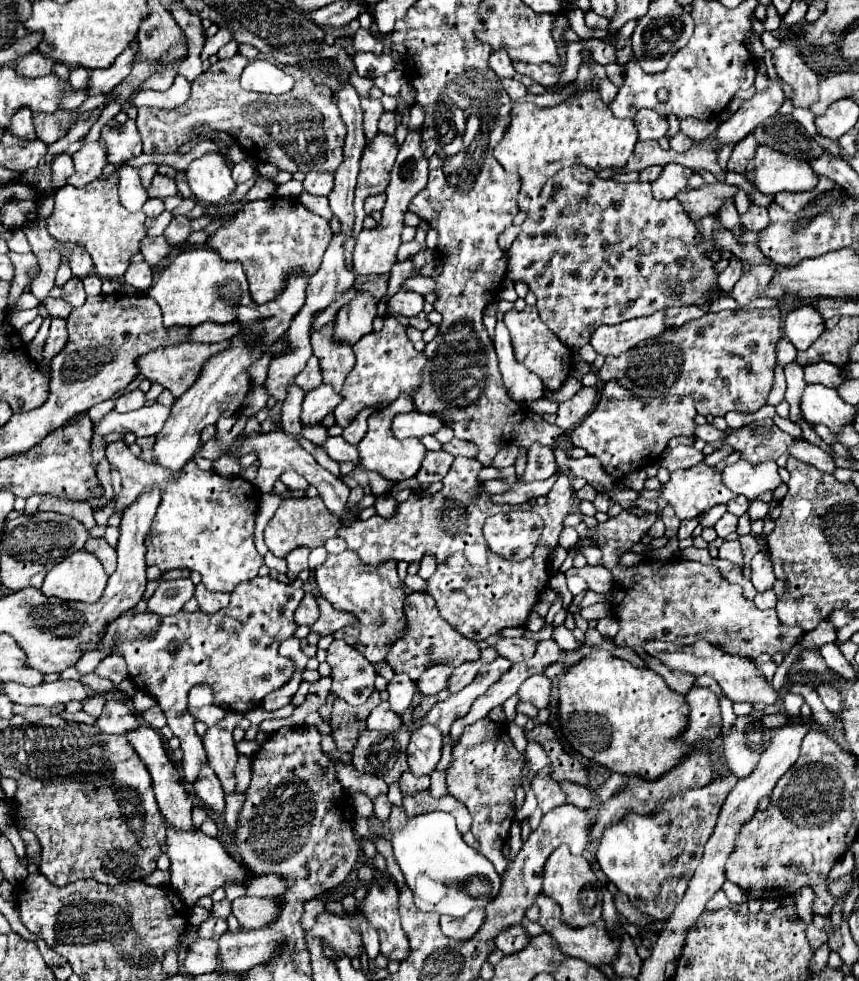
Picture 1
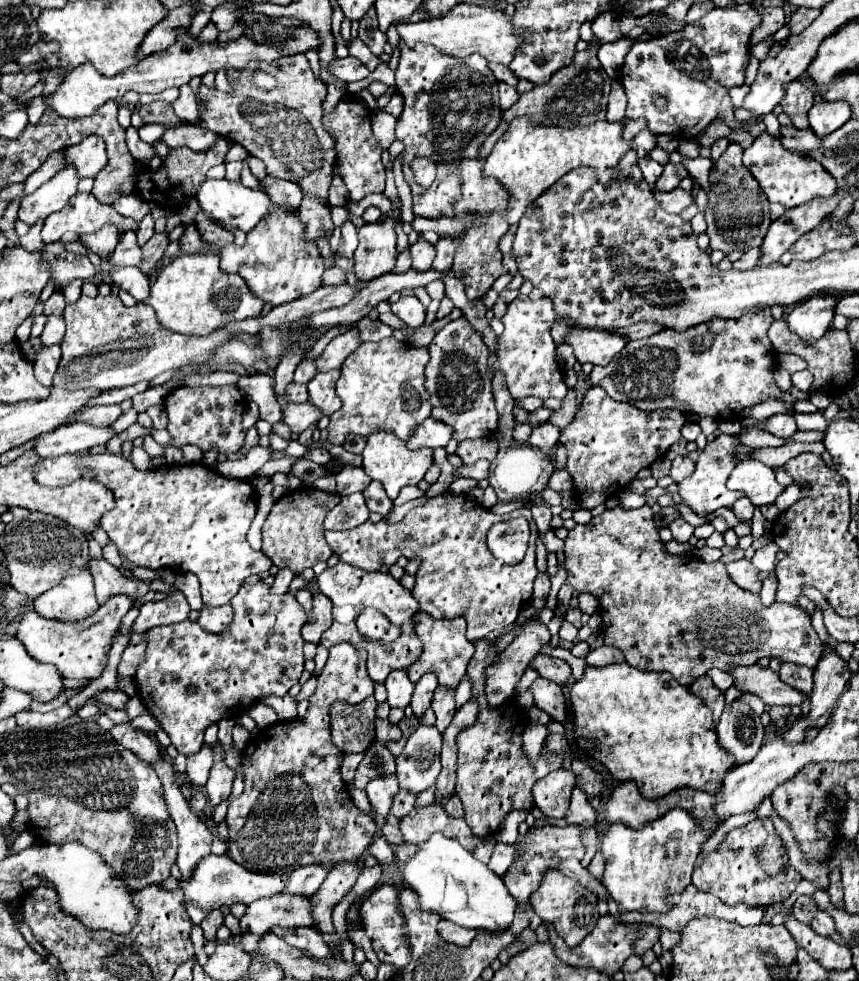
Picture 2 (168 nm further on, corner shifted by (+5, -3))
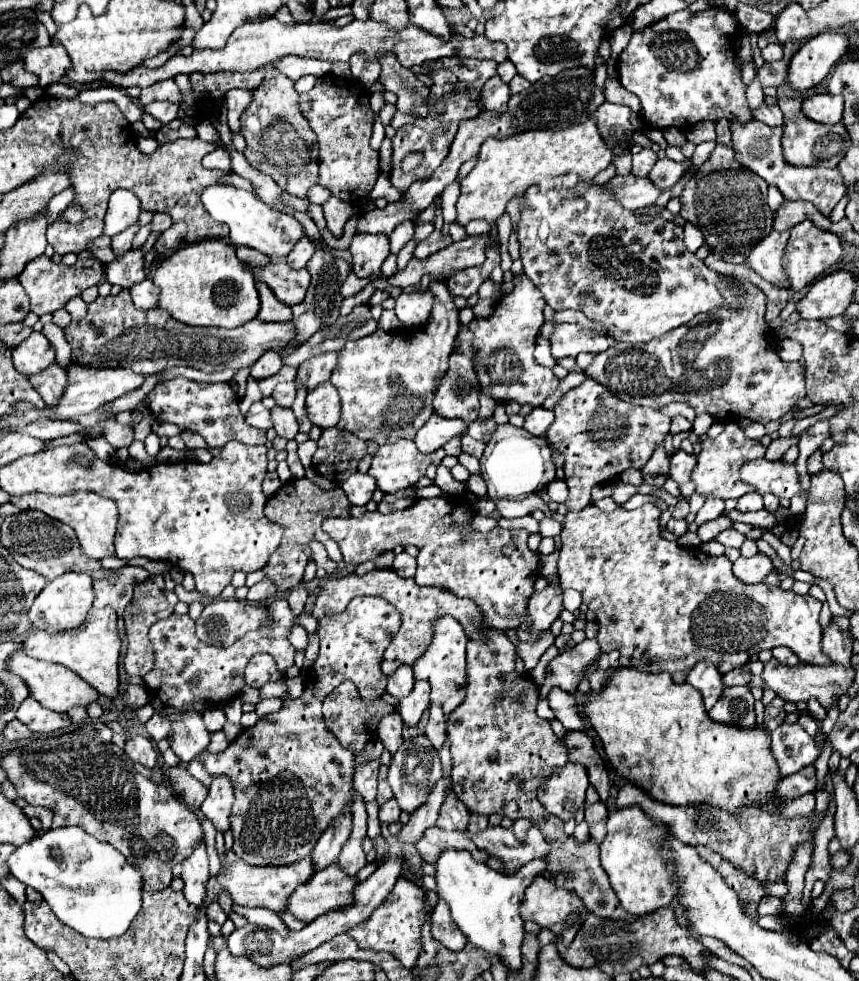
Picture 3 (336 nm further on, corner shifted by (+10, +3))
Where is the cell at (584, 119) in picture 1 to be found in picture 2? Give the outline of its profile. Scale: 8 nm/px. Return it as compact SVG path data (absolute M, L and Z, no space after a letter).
M514 119L504 137L494 145L492 153L484 161L484 177L498 179L504 189L508 191L508 207L504 211L504 217L508 223L518 223L526 207L542 195L554 181L564 177L564 173L572 169L594 169L594 171L606 171L616 169L620 157L628 151L628 143L622 141L622 125L620 123L608 123L598 121L594 125L586 127L546 127L546 125L534 125L530 121Z

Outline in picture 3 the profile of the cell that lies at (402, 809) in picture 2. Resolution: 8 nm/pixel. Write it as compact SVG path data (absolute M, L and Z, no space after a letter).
M389 799L385 805L381 805L379 819L385 823L393 823L393 821L399 821L399 813L401 813L401 809L397 807L397 801Z

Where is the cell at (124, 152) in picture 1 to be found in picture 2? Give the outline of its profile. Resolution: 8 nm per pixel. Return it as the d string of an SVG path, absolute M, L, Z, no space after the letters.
M86 137L82 143L72 145L62 151L64 153L64 167L72 165L78 171L78 177L96 177L100 169L106 165L106 149L100 137Z

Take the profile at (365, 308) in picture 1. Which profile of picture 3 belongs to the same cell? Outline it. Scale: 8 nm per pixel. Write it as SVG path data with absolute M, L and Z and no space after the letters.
M329 351L329 353L321 353L313 359L307 359L305 363L299 365L297 371L297 381L303 381L303 385L307 389L317 387L319 383L325 383L331 377L333 367L337 365L339 353L337 351Z

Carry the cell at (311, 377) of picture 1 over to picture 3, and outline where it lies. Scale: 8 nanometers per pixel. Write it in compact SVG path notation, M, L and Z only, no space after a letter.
M279 383L273 391L273 397L279 407L291 407L295 399L295 383Z

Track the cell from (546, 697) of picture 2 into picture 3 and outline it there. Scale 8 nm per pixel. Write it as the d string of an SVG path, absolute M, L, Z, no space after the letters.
M553 687L547 695L549 707L553 709L555 717L563 723L563 727L567 731L583 731L583 719L577 715L577 705L575 705L575 697L567 691L561 691L559 687Z

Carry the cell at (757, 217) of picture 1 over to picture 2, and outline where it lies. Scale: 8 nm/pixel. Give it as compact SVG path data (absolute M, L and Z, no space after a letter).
M730 143L720 159L714 161L714 167L710 171L710 191L704 217L708 223L706 233L710 237L710 247L720 249L726 255L732 251L760 247L766 229L772 223L768 199L762 193L758 181L754 181L752 173L742 165L742 147L736 143Z

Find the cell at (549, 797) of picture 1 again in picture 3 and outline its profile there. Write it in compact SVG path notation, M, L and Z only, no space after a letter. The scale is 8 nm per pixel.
M567 763L565 767L553 769L551 775L545 777L545 783L543 783L541 791L537 793L537 797L549 815L555 815L563 823L567 823L567 821L575 819L575 813L581 809L581 805L585 805L587 787L589 787L589 779L587 779L585 767L581 767L579 763Z

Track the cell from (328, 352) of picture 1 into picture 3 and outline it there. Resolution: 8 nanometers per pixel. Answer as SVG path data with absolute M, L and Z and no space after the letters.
M327 381L307 393L307 415L313 425L323 429L335 427L341 415L341 399L337 389Z

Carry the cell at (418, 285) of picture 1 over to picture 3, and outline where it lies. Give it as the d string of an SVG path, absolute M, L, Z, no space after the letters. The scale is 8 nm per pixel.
M433 279L429 291L435 295L433 319L413 335L405 337L405 333L385 333L377 329L359 341L349 341L339 351L339 363L331 373L331 383L341 395L339 431L349 431L359 439L371 439L383 445L403 437L413 439L433 413L433 395L439 379L447 371L447 357L459 333L459 311L443 281Z

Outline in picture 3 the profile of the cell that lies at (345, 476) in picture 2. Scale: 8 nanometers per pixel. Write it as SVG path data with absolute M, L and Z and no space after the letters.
M353 473L339 487L345 491L345 495L353 505L365 505L375 491L375 479L363 473Z

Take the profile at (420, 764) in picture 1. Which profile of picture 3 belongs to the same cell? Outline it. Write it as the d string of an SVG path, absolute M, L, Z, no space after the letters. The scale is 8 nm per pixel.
M415 735L411 739L405 739L397 753L391 757L389 775L387 781L395 793L395 799L399 801L399 807L407 813L413 813L427 797L429 789L435 785L435 781L443 775L441 761L437 755L437 749L431 745L427 735Z

